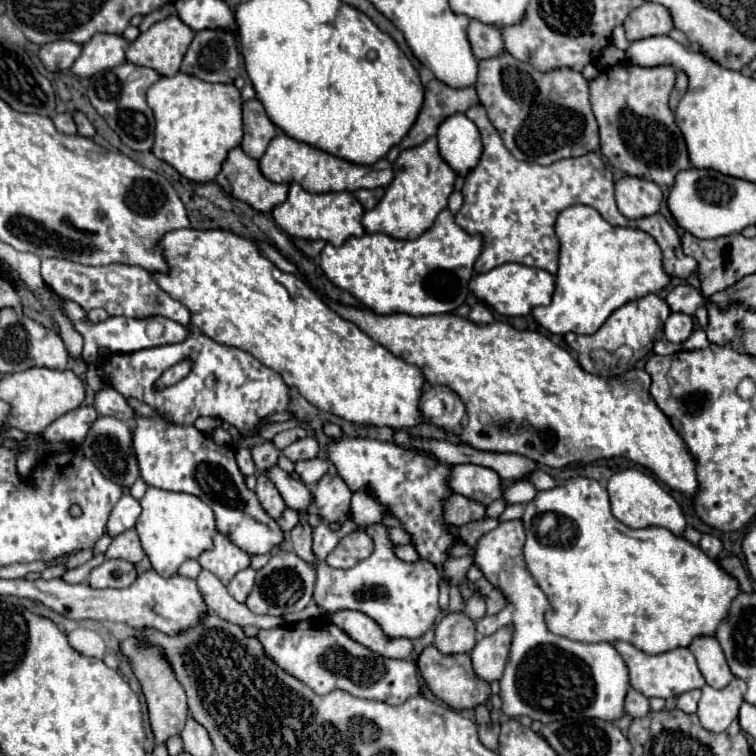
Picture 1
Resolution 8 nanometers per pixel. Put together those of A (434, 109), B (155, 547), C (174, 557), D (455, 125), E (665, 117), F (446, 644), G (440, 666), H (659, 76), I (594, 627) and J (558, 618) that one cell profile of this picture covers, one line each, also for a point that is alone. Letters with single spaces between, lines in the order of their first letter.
A
B C
D
E H
F
G
I J

